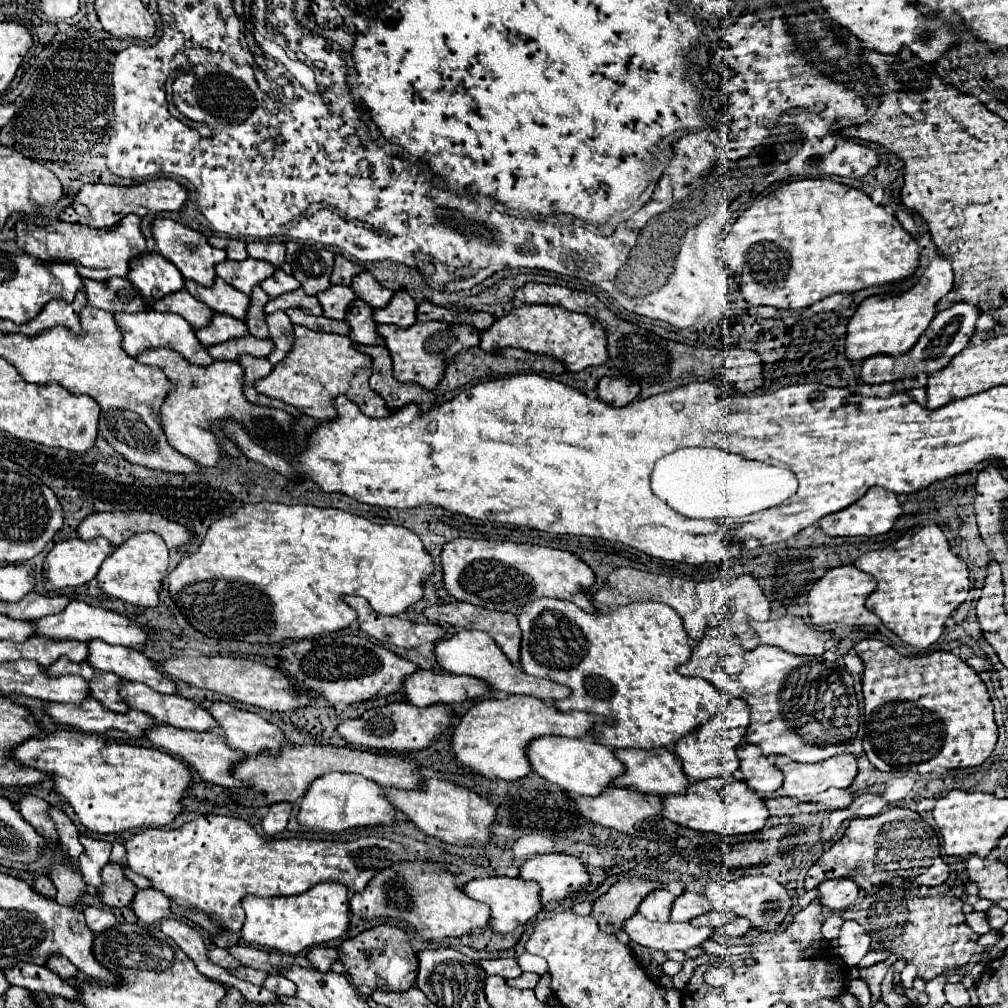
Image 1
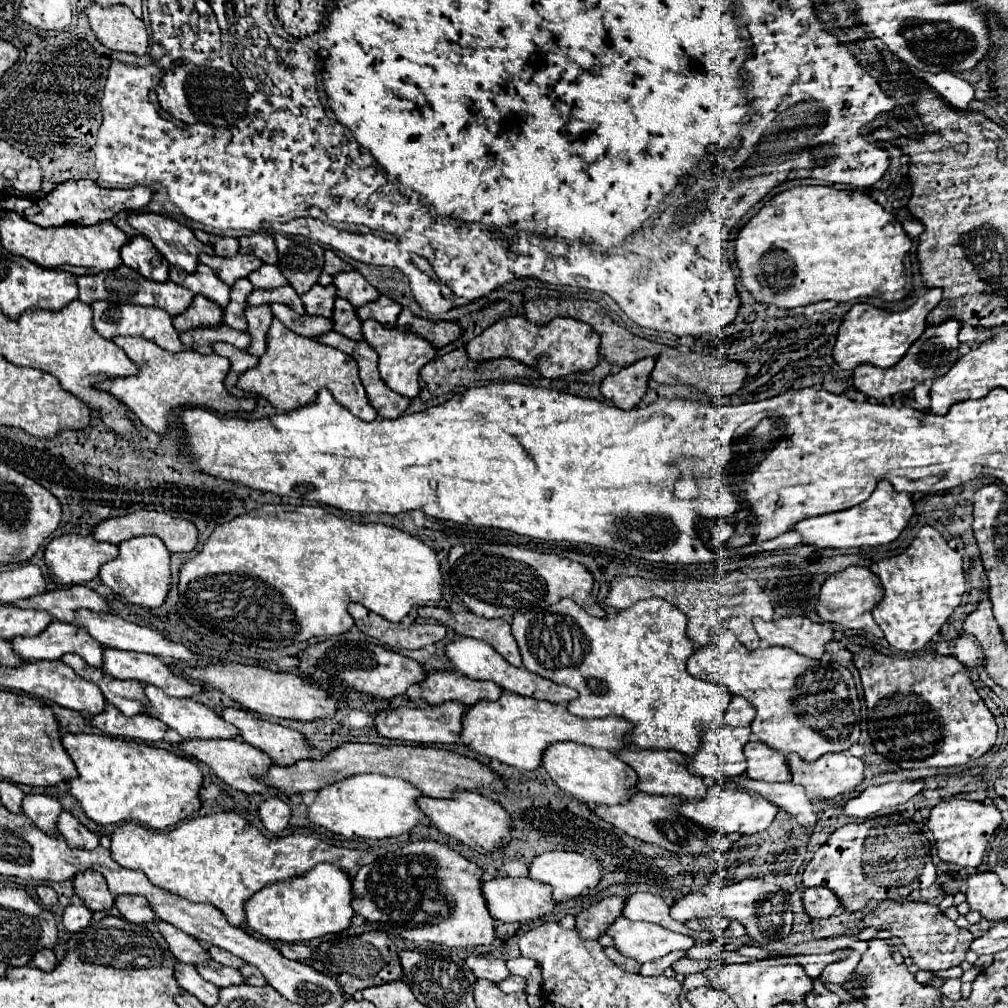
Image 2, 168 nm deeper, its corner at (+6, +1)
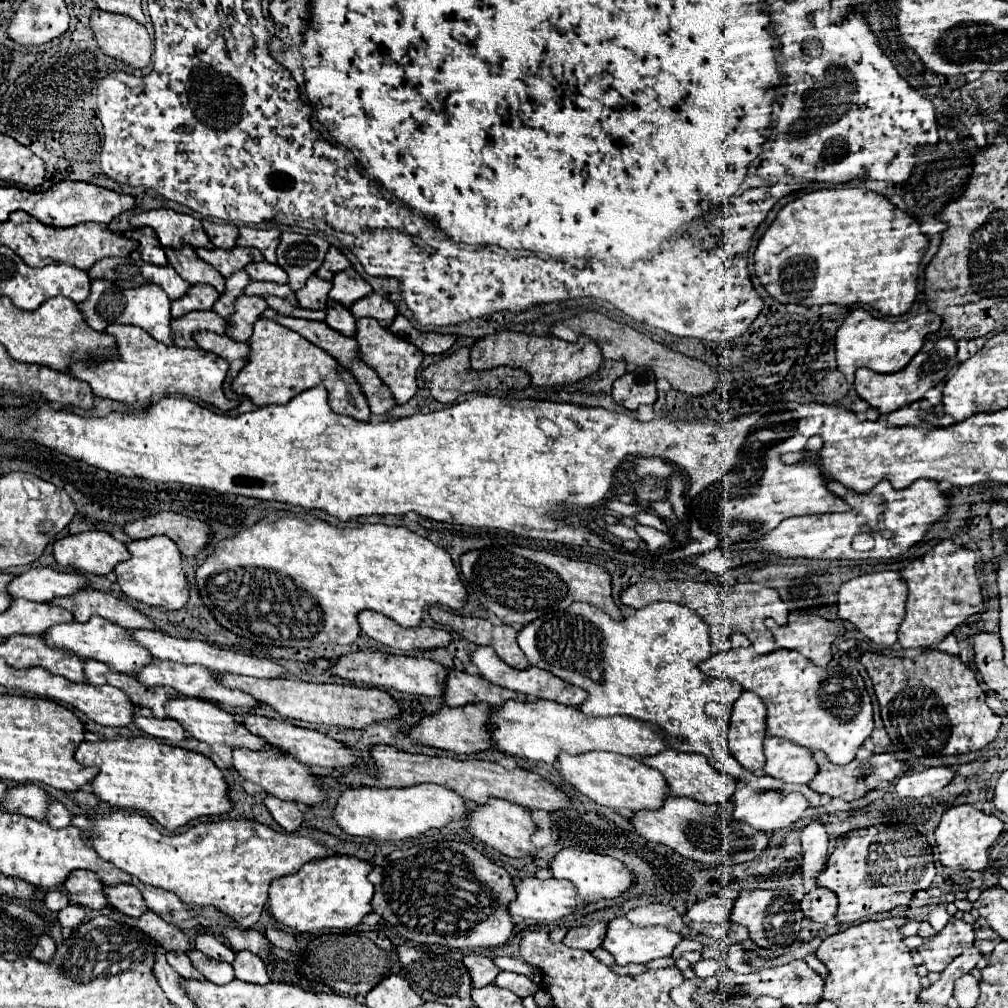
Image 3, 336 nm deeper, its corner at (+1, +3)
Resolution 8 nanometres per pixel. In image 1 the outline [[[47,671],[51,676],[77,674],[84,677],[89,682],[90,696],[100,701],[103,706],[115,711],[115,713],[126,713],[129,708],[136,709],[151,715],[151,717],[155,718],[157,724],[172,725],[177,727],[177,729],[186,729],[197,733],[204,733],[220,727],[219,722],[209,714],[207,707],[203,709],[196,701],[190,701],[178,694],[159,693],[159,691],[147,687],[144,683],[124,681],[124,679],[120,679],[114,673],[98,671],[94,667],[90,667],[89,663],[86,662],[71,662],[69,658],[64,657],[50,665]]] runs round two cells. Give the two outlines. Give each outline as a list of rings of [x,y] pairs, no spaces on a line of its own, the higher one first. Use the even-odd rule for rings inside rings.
[[[60,658],[47,669],[51,676],[77,674],[89,682],[90,696],[100,701],[115,713],[126,713],[129,705],[121,698],[120,687],[124,679],[114,673],[98,671],[86,662],[71,662],[69,658]]]
[[[124,681],[120,687],[120,695],[130,709],[136,709],[151,715],[151,717],[155,718],[157,724],[172,725],[177,729],[186,729],[197,733],[204,733],[220,727],[219,722],[209,714],[207,707],[203,709],[198,702],[190,701],[178,694],[159,693],[159,691],[151,689],[151,687],[147,687],[144,683]]]

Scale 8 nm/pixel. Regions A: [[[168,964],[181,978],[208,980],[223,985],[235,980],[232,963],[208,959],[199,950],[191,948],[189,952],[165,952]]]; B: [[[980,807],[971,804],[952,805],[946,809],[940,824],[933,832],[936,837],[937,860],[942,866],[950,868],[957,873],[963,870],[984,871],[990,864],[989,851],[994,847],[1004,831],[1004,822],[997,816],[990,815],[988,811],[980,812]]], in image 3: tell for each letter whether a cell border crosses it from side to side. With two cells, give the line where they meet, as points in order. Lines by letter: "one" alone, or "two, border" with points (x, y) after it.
A: two, border (187, 952), (186, 956), (191, 965), (205, 979)
B: one

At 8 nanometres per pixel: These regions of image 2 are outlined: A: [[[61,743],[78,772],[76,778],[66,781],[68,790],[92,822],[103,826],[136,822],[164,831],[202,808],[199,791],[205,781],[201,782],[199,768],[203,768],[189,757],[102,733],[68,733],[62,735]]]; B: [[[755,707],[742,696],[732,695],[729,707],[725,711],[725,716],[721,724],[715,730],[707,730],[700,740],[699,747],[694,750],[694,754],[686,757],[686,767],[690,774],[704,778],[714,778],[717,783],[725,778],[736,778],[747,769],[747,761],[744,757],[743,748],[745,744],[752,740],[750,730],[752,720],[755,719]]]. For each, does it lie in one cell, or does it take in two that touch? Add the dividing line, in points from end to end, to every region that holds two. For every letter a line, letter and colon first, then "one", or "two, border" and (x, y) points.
A: one
B: one

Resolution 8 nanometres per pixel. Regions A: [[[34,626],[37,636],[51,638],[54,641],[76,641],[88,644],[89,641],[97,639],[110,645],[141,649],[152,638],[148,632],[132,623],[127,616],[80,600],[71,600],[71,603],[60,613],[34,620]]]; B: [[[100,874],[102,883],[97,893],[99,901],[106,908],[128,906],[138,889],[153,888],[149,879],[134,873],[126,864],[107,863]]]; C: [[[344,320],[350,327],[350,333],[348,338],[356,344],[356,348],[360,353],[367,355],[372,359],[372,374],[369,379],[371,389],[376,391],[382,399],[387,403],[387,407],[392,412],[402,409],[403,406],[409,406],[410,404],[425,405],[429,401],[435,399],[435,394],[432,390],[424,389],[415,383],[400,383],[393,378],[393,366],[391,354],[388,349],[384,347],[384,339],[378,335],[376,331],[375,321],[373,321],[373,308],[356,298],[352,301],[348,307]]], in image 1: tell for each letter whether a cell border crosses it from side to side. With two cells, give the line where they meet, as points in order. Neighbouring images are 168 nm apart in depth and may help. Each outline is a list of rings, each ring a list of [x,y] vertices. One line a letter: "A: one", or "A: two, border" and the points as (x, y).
A: one
B: two, border (122, 865), (124, 876), (137, 889)
C: two, border (356, 344), (370, 345), (383, 345)

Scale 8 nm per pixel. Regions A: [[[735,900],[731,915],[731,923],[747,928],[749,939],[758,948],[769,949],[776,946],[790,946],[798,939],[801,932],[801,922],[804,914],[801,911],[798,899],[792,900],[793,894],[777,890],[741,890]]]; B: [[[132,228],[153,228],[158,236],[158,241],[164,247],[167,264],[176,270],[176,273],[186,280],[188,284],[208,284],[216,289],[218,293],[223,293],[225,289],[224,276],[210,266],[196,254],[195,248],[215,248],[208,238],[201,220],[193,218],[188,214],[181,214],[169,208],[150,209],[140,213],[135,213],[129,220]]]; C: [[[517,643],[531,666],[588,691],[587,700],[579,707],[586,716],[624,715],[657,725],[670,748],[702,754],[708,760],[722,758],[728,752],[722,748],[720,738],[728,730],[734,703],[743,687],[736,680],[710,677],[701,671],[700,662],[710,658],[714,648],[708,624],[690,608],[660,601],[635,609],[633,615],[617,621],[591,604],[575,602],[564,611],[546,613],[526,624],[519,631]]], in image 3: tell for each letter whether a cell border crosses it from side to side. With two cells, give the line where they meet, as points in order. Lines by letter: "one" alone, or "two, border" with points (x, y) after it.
A: one
B: two, border (164, 247), (178, 247), (182, 244), (188, 244), (194, 249)
C: one

